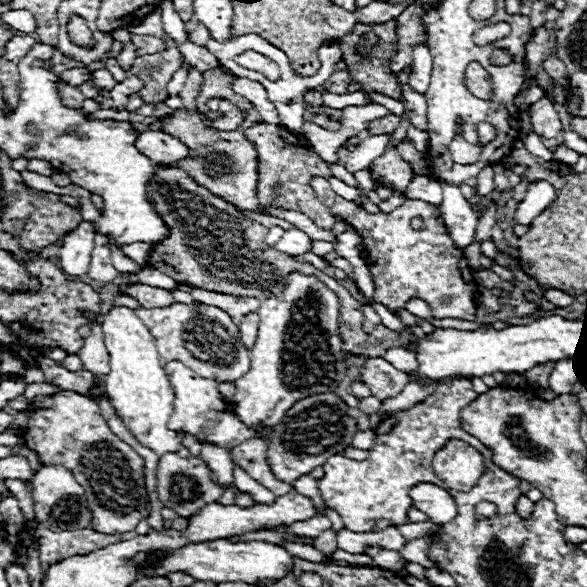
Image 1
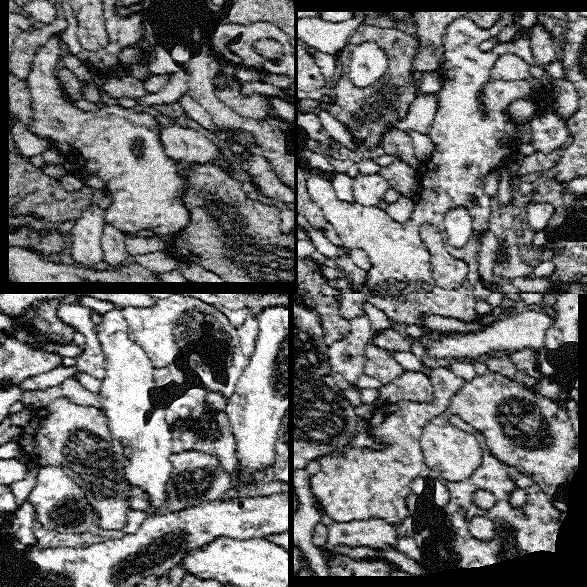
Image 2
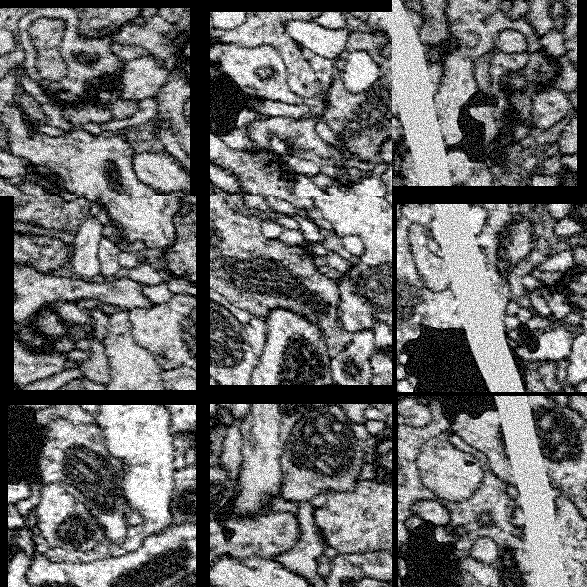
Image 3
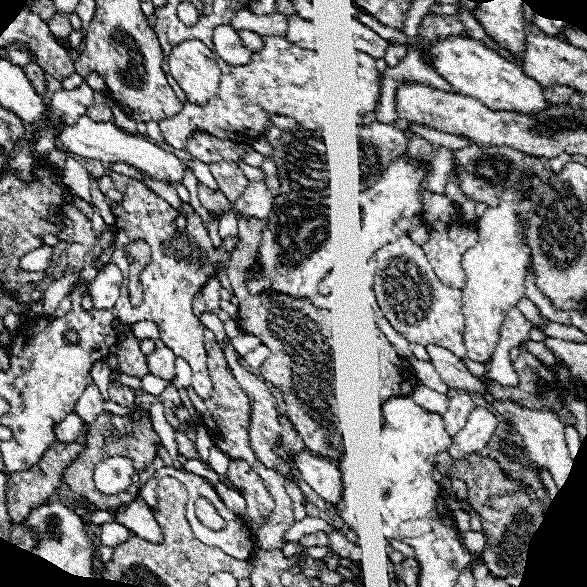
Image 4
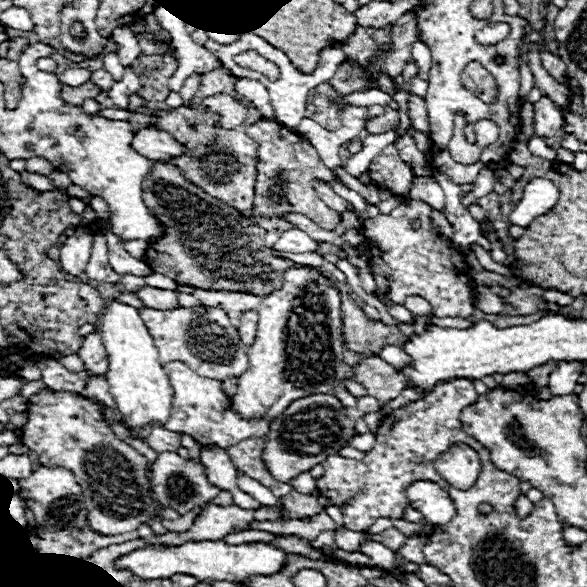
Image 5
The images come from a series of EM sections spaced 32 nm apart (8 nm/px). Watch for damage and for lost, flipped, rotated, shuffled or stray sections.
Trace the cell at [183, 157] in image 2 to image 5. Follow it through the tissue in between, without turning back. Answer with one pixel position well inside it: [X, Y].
[156, 145]

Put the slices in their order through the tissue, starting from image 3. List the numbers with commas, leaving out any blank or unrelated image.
3, 2, 4, 1, 5

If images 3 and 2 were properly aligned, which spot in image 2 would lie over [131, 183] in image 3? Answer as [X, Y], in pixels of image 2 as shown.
[161, 159]

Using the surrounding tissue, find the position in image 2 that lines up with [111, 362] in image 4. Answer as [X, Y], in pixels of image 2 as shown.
[417, 164]

